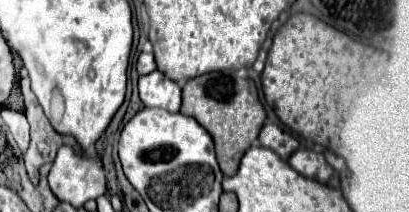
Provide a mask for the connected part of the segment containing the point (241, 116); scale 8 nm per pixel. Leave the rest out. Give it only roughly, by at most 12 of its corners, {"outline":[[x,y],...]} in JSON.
{"outline":[[247,77],[183,85],[183,115],[213,137],[223,175],[237,171],[265,121]]}

